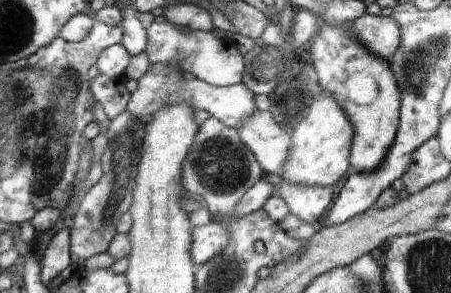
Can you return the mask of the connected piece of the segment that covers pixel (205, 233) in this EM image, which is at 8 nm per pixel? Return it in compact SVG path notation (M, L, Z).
M210 222L193 228L191 257L193 257L195 268L207 263L211 257L219 255L219 251L223 251L227 243L229 243L229 233L223 225Z

